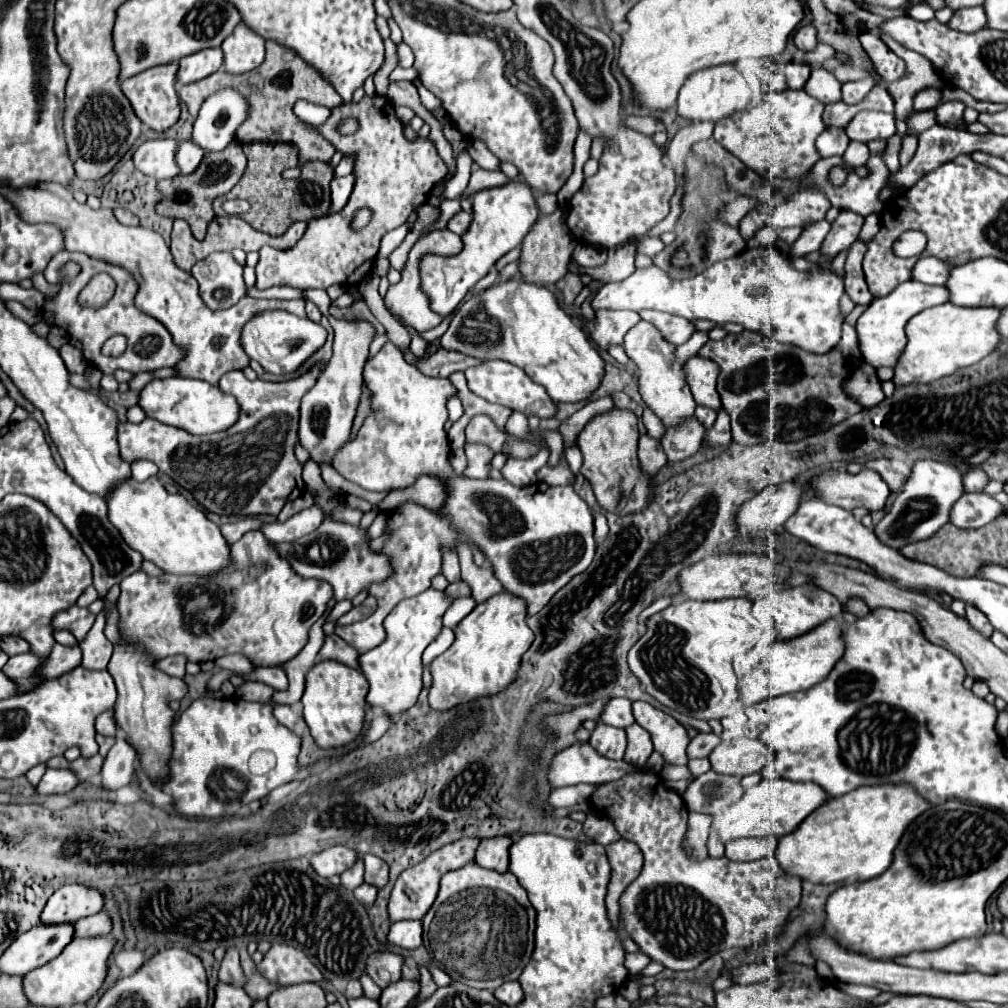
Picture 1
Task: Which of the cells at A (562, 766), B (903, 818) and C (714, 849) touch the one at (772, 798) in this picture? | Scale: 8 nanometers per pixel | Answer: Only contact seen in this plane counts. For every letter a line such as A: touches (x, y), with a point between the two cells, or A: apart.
A: apart
B: touches (805, 818)
C: touches (718, 835)

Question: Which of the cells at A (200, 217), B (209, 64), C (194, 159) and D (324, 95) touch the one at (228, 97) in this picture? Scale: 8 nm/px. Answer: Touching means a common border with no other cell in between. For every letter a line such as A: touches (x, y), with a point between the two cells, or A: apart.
A: touches (220, 150)
B: apart
C: touches (199, 145)
D: touches (240, 92)

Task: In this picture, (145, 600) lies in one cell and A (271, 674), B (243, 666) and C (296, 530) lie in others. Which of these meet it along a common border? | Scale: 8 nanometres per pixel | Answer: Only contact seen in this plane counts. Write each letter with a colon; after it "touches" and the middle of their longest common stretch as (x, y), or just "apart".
A: touches (267, 666)
B: touches (233, 653)
C: touches (265, 536)

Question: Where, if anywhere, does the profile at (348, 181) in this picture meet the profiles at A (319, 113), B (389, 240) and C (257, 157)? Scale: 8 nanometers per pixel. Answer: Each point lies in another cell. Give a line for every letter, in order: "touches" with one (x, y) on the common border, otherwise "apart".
A: apart
B: apart
C: touches (330, 193)

